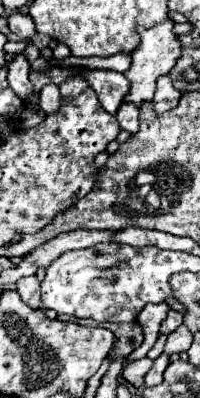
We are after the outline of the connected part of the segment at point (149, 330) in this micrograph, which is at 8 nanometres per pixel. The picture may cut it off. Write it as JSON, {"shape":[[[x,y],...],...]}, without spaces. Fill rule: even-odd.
{"shape":[[[149,303],[143,307],[143,311],[139,313],[139,325],[143,327],[143,335],[145,335],[145,341],[139,349],[135,349],[127,359],[123,359],[123,367],[127,365],[129,359],[141,359],[141,357],[147,357],[147,351],[155,345],[157,337],[159,337],[159,327],[161,327],[161,321],[167,317],[167,311],[169,311],[169,305],[167,303]]]}

